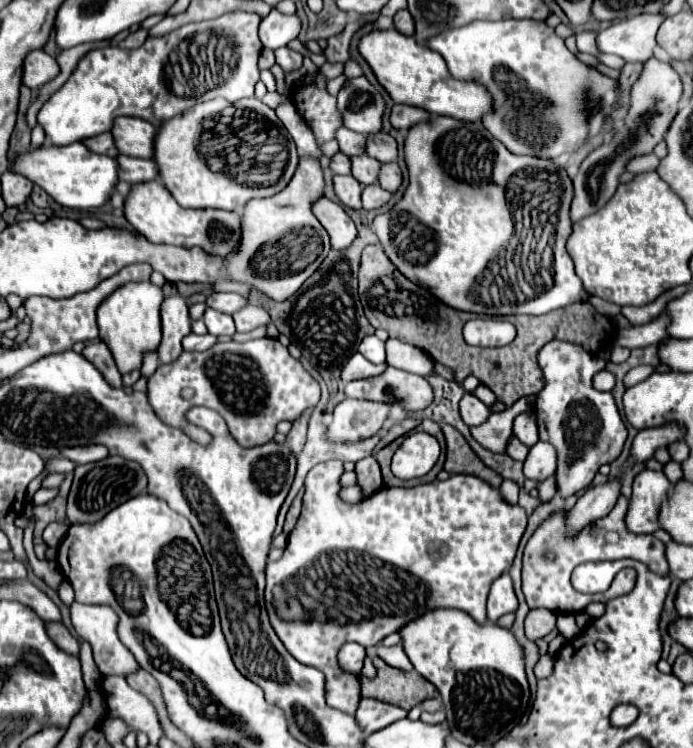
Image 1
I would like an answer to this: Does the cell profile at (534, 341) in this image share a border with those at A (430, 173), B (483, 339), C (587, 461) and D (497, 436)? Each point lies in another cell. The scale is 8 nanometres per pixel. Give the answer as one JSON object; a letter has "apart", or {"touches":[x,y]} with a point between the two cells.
{"A":{"touches":[421,285]},"B":{"touches":[488,346]},"C":{"touches":[550,341]},"D":{"touches":[520,398]}}

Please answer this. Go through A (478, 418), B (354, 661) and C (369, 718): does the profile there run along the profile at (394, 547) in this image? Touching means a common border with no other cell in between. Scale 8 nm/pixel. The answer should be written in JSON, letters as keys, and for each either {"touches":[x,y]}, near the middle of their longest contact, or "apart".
{"A":"apart","B":{"touches":[338,658]},"C":{"touches":[358,706]}}

